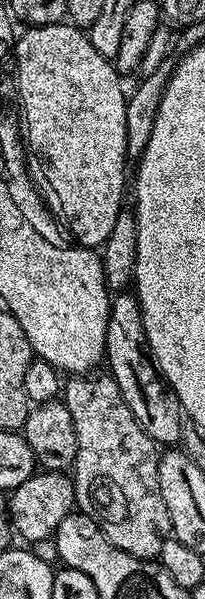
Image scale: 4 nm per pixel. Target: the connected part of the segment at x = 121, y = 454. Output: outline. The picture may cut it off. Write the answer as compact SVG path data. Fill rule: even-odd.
M108 373L70 378L63 387L63 401L75 421L77 459L71 478L76 506L101 526L116 547L140 559L156 560L171 535L157 476L158 444L135 421L135 413Z

